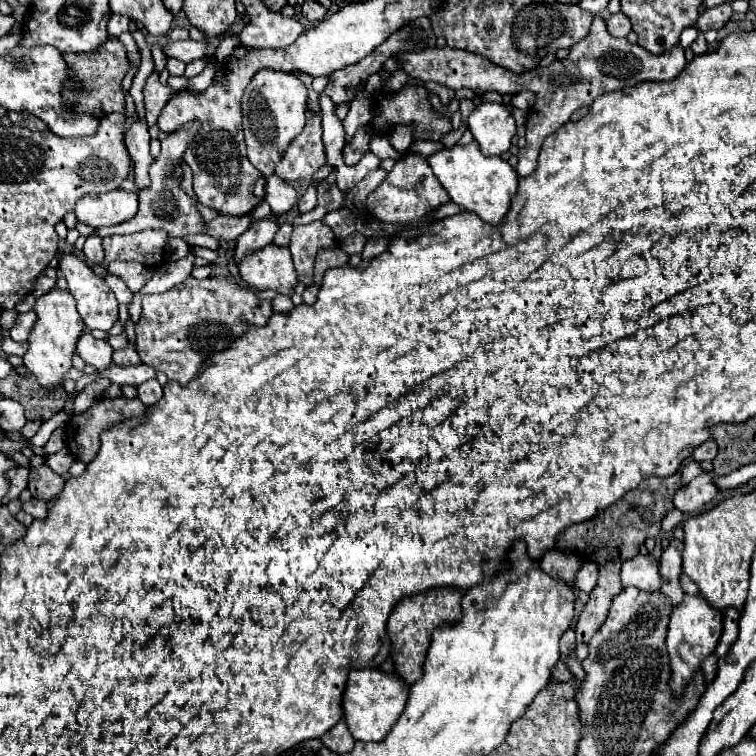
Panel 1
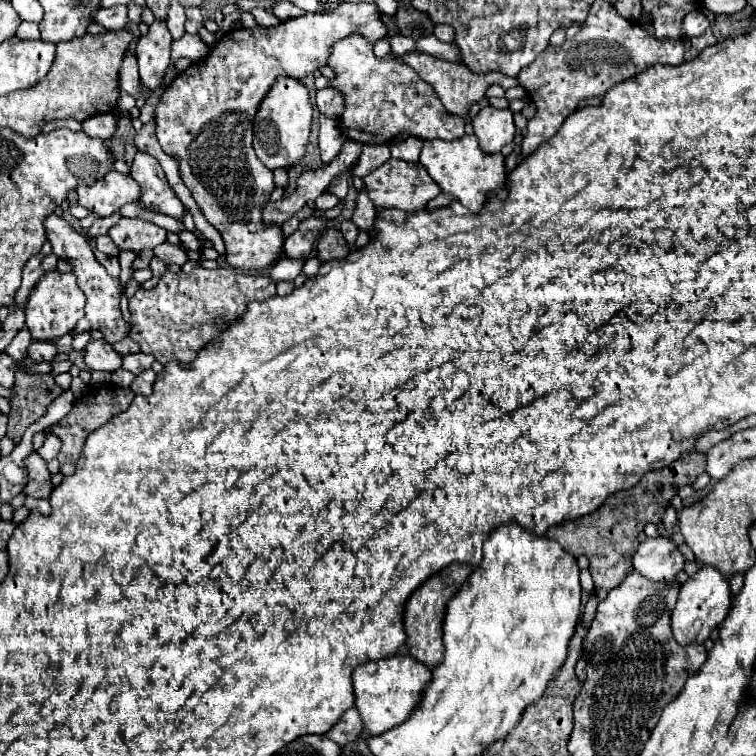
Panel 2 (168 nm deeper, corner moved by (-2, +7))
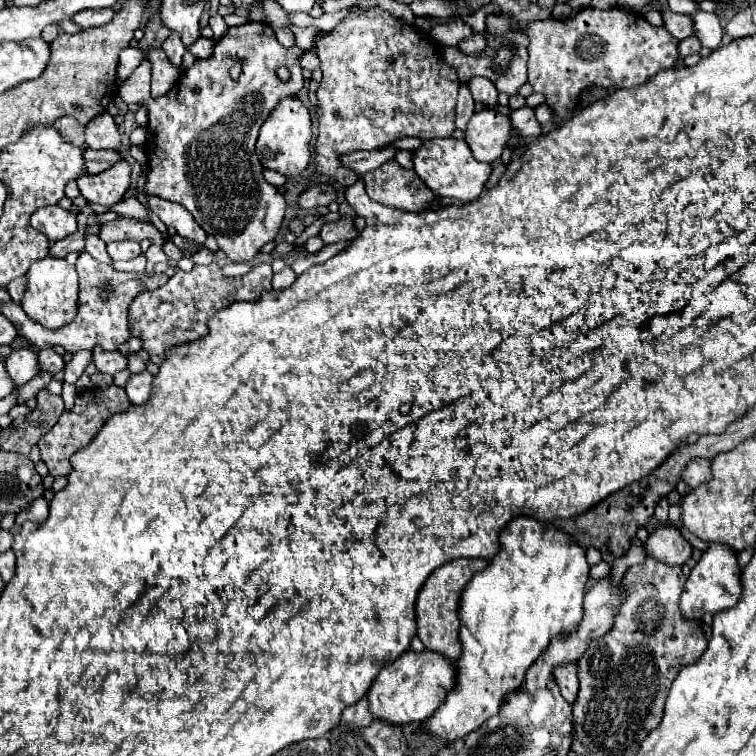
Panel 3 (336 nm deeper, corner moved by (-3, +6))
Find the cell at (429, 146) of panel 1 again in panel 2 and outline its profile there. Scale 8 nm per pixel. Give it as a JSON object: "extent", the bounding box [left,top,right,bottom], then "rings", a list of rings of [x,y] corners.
{"extent":[389,136,423,162],"rings":[[[411,136],[401,144],[391,144],[389,146],[391,148],[391,156],[407,160],[407,162],[417,162],[419,160],[419,152],[421,152],[421,144],[423,144],[423,140]]]}

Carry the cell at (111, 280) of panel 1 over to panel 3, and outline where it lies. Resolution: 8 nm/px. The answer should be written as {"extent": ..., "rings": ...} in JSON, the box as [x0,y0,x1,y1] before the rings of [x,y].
{"extent":[84,235,112,263],"rings":[[[90,235],[90,237],[86,237],[86,247],[84,247],[96,261],[100,261],[100,263],[112,263],[112,257],[108,255],[108,251],[106,251],[106,243],[100,239],[100,237],[96,237],[96,235]]]}

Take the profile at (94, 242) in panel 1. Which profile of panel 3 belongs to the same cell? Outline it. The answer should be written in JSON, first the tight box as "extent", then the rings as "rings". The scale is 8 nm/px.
{"extent":[108,241,142,261],"rings":[[[120,241],[120,243],[110,243],[108,253],[112,259],[128,261],[128,259],[138,257],[142,251],[140,251],[140,243],[136,243],[136,241]]]}

